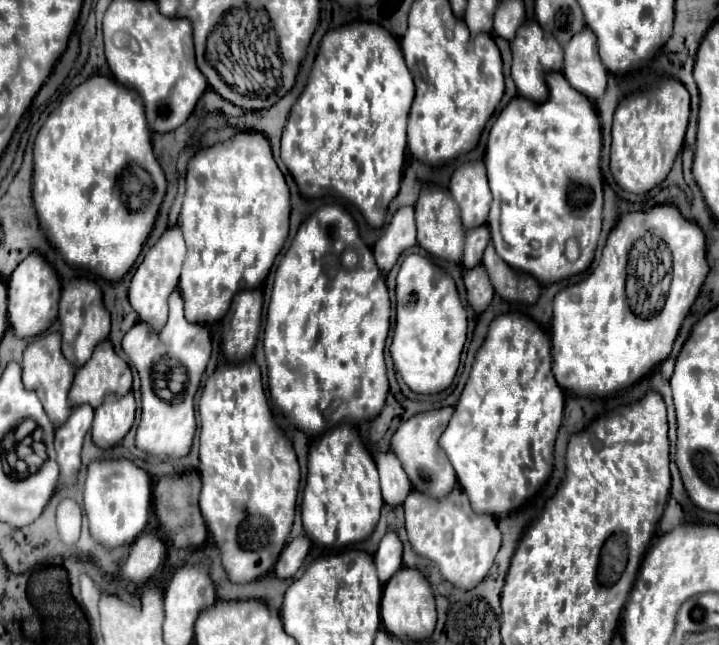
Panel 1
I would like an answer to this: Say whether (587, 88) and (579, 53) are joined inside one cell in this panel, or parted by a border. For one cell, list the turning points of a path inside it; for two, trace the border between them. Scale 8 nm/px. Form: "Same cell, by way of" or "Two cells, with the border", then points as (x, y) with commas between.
Same cell, by way of (569, 67)

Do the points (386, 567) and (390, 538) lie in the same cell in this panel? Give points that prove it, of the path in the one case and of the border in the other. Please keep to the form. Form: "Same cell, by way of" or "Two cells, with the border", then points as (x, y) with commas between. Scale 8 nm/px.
Same cell, by way of (396, 553)

